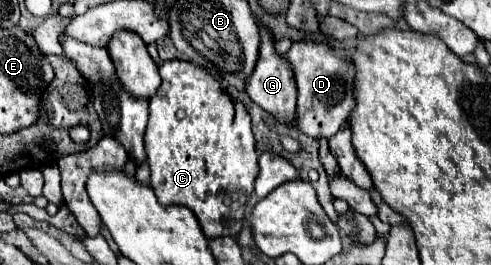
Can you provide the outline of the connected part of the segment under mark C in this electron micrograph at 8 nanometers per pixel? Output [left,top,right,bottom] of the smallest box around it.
[145,61,259,239]

